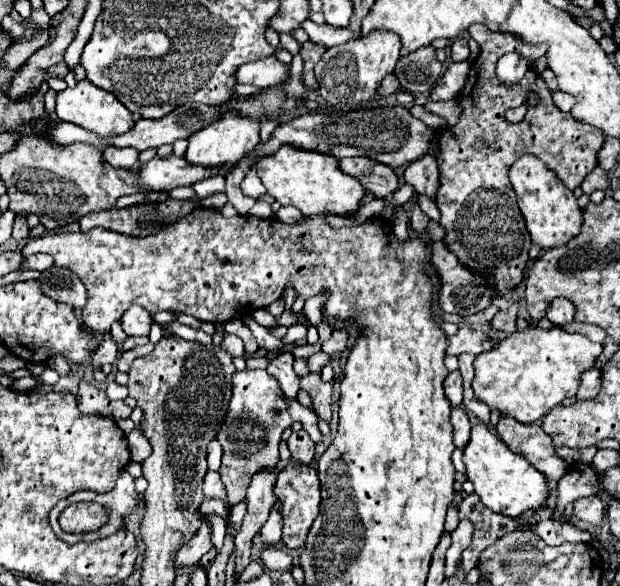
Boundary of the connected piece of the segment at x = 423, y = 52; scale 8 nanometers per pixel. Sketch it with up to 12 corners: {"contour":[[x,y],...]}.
{"contour":[[435,47],[417,49],[397,61],[401,89],[431,91],[443,65]]}

